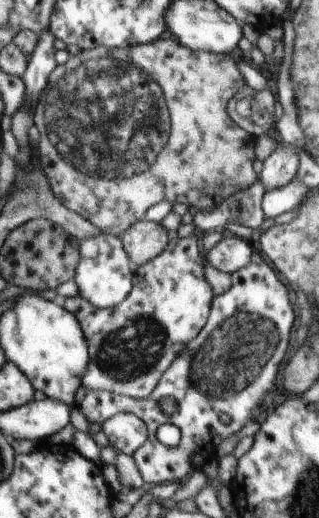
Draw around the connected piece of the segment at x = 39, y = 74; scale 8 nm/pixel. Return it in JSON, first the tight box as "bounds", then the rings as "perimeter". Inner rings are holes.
{"bounds":[23,29,57,105],"perimeter":[[[51,29],[44,30],[39,35],[39,42],[33,54],[29,56],[27,72],[23,76],[27,94],[25,103],[36,105],[37,96],[49,82],[49,74],[57,68],[55,40],[57,37]]]}

